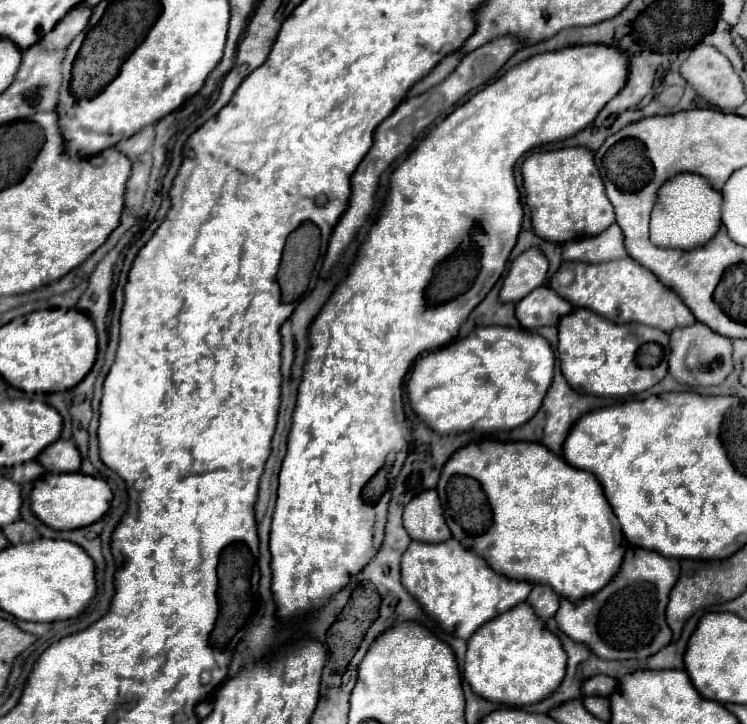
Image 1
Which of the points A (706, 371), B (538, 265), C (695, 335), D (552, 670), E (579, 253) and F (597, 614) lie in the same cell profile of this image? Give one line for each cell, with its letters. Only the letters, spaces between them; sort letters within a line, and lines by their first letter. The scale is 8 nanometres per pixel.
A C
B
D
E
F

